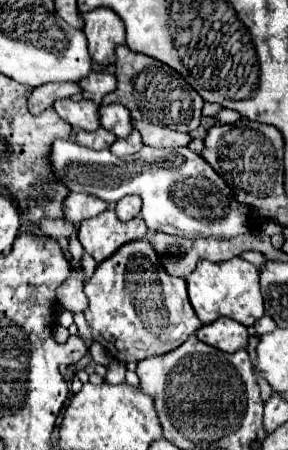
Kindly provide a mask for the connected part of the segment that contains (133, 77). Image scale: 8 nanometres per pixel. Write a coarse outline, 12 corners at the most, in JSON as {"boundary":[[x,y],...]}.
{"boundary":[[116,48],[102,104],[134,120],[200,126],[202,96],[170,66]]}

